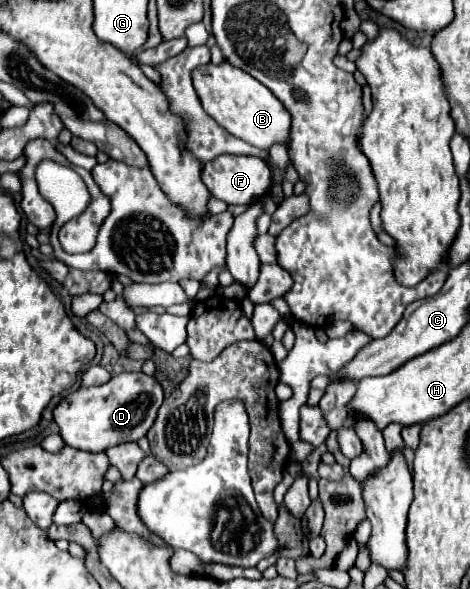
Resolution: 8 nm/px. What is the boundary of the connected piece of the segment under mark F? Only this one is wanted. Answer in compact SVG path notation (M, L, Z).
M220 155L204 165L202 181L210 189L214 199L226 201L228 205L252 205L264 195L268 195L272 187L272 171L268 163L260 157L250 155Z

